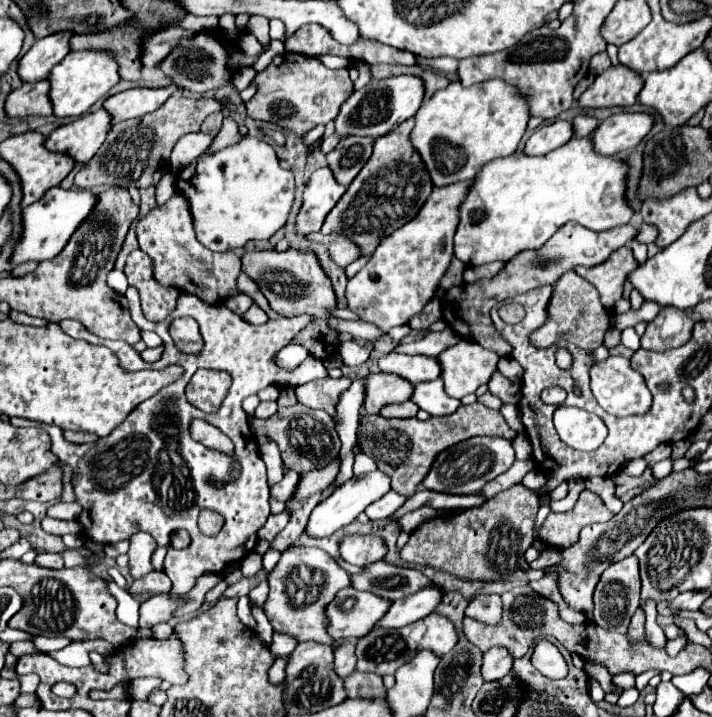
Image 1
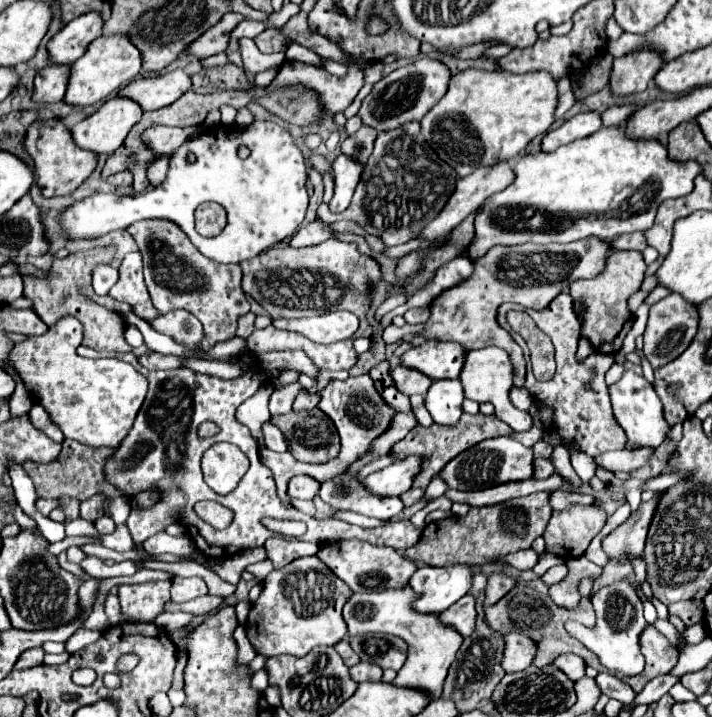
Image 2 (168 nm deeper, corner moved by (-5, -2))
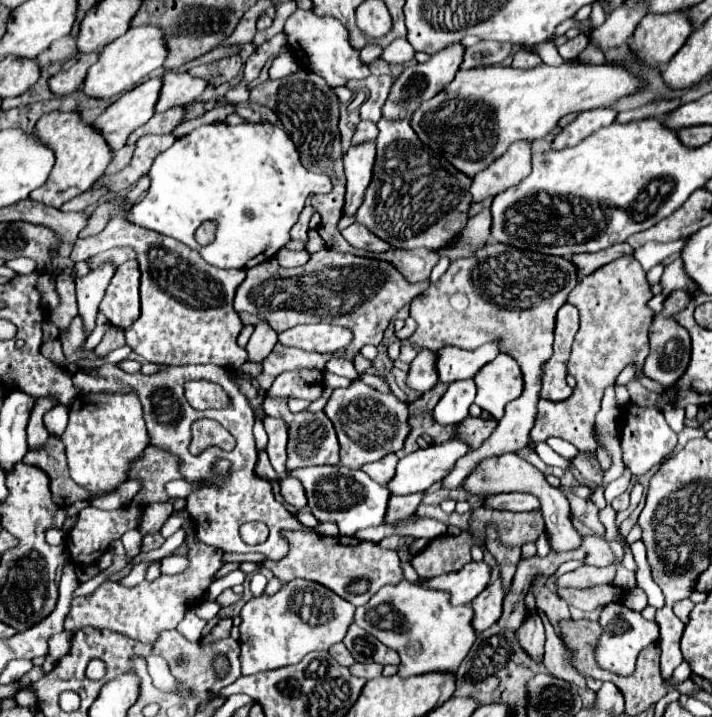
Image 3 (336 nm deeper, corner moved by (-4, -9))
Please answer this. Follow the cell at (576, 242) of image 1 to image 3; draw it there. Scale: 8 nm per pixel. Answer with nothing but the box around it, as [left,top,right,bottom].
[409,243,577,489]

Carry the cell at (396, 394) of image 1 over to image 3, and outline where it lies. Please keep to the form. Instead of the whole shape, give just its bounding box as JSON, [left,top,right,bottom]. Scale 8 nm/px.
[407,351,437,393]

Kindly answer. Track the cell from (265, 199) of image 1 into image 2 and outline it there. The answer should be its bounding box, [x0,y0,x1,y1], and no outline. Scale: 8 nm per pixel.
[60,120,308,264]

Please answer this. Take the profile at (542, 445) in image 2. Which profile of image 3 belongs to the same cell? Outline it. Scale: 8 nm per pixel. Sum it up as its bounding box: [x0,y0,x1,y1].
[473,353,523,419]

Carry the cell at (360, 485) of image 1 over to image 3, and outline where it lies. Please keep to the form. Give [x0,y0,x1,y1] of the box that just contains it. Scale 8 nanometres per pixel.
[387,441,469,495]

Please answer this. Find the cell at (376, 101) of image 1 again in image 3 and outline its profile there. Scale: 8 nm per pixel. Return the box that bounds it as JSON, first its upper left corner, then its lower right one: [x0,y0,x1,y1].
[383,43,465,121]

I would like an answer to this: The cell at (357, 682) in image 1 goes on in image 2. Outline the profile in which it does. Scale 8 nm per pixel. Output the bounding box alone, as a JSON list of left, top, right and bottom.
[350,662,382,682]

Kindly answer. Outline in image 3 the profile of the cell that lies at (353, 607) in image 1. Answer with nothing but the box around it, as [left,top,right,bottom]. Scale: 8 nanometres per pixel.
[353,581,475,677]

